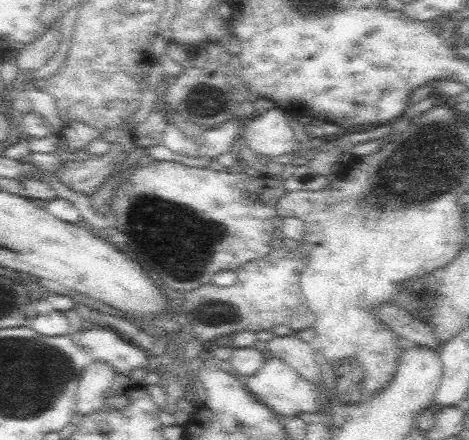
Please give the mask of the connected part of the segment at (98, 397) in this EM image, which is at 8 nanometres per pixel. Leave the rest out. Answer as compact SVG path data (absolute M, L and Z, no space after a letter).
M99 360L84 369L77 390L78 415L88 415L102 408L116 375L116 369L109 362Z

